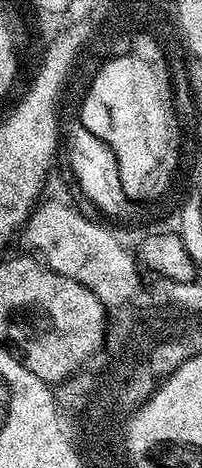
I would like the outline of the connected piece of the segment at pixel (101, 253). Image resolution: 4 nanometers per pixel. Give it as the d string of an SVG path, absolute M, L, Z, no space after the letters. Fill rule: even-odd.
M50 197L37 203L22 228L22 239L50 269L86 285L104 302L105 308L119 309L131 304L140 291L140 275L136 272L138 259L116 240L112 231L87 219L80 211ZM48 199L48 200L47 200ZM36 251L37 252L36 252Z

